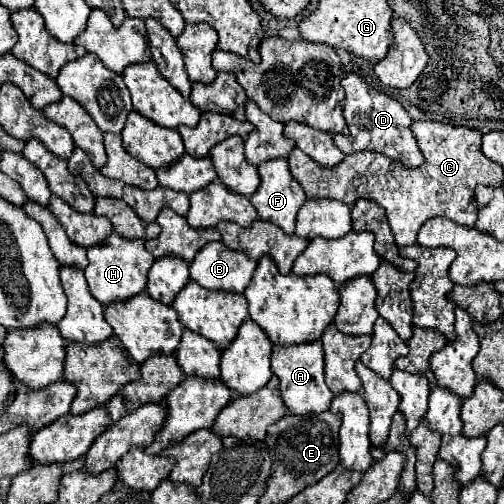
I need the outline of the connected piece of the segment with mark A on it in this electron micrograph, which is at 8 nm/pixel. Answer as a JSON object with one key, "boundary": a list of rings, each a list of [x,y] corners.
{"boundary":[[[322,342],[298,344],[298,346],[274,346],[272,352],[272,372],[280,380],[280,396],[288,414],[302,416],[302,414],[318,414],[330,408],[334,394],[324,384],[324,350]]]}

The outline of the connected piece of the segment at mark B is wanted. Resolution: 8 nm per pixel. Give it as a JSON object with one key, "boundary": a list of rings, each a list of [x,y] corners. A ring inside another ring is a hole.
{"boundary":[[[222,242],[206,244],[190,264],[190,278],[208,290],[224,290],[242,294],[254,274],[256,262],[226,248]]]}

